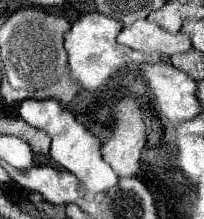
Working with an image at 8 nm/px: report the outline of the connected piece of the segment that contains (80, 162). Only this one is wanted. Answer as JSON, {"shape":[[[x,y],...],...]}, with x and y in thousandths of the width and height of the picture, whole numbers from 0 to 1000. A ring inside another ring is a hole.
{"shape":[[[162,447],[113,457],[93,521],[132,566],[152,566],[191,594],[221,594],[250,621],[250,685],[240,685],[250,721],[270,740],[289,740],[309,767],[328,767],[348,795],[377,804],[407,877],[426,877],[436,895],[515,886],[564,840],[583,840],[583,804],[564,804],[564,776],[505,731],[505,712],[485,694],[495,648],[397,557],[377,557],[368,530],[328,493],[309,493],[279,457],[260,457],[260,447],[240,447],[240,457],[162,457]]]}

